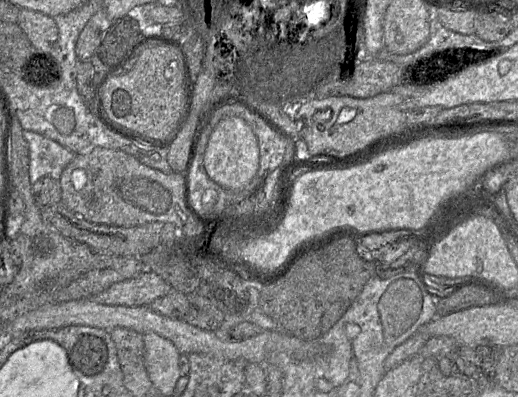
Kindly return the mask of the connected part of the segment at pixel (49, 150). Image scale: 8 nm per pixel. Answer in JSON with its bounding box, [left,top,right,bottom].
[23,130,76,184]

